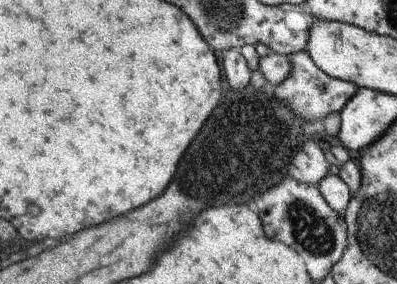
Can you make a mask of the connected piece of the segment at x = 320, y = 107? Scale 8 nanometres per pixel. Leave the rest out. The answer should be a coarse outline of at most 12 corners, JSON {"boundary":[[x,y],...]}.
{"boundary":[[306,51],[288,55],[274,88],[313,129],[341,112],[358,87],[325,74]]}

